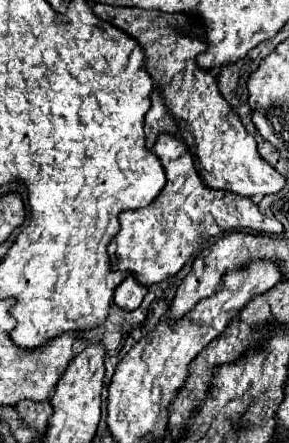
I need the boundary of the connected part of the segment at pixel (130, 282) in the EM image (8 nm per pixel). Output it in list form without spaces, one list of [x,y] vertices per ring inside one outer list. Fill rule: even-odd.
[[[127,275],[127,279],[115,289],[115,303],[121,305],[121,309],[127,309],[127,311],[133,311],[137,309],[137,305],[141,305],[143,297],[147,293],[147,287],[141,285],[135,275]]]

